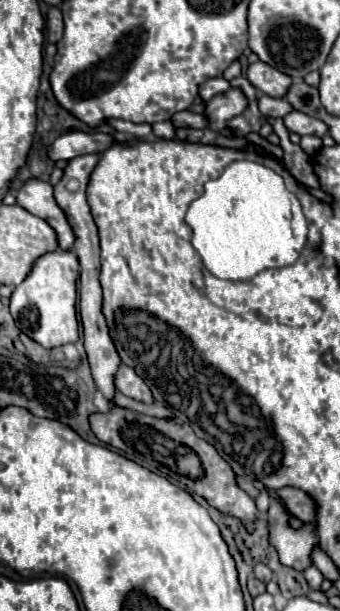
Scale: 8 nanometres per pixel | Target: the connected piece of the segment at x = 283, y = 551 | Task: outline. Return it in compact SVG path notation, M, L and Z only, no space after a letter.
M274 495L268 497L268 531L270 531L270 545L274 545L280 563L286 567L292 567L296 571L304 571L312 565L312 551L318 545L318 533L316 523L308 521L302 527L294 529L290 527L290 511L286 509L284 501Z

